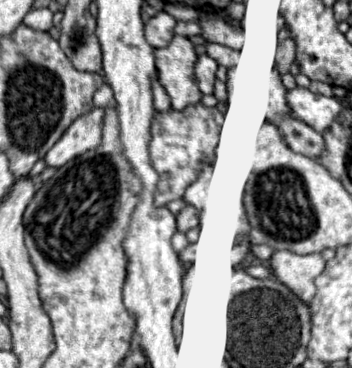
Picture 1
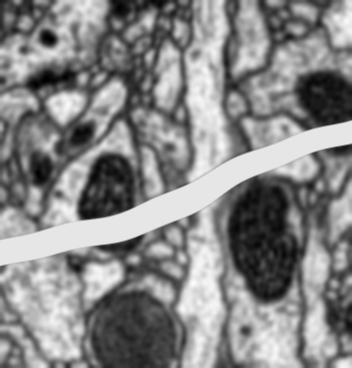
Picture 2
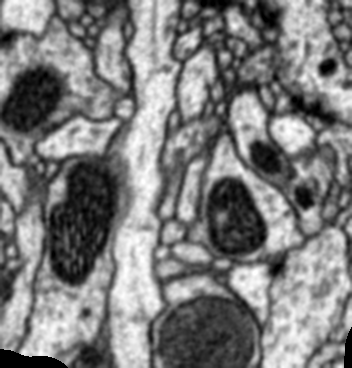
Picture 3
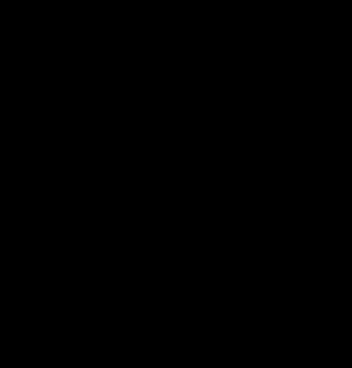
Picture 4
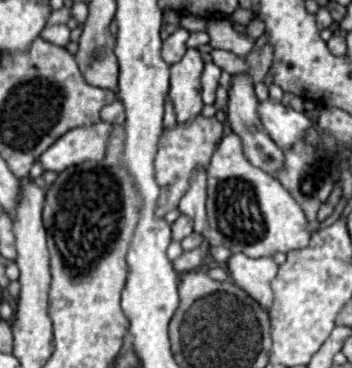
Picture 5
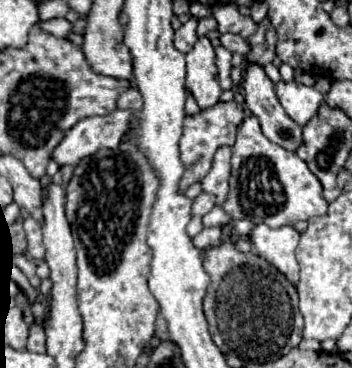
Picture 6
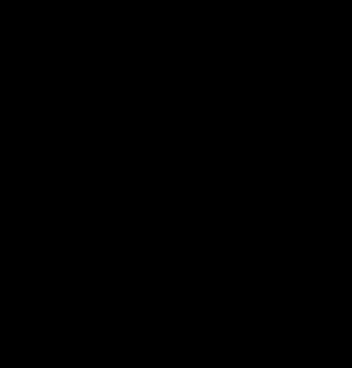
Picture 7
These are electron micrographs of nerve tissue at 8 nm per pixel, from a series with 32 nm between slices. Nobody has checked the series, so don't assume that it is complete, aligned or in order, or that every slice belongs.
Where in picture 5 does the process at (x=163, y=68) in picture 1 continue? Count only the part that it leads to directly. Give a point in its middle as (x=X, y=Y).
(x=186, y=78)

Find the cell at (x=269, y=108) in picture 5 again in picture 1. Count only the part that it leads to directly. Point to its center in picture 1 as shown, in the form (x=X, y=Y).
(x=314, y=110)

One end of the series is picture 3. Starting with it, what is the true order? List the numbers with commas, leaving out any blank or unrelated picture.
3, 2, 6, 5, 1

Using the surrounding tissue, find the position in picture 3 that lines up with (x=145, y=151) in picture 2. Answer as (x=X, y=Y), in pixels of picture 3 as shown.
(x=197, y=167)

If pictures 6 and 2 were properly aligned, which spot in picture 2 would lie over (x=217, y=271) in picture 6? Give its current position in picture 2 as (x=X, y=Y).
(x=163, y=300)

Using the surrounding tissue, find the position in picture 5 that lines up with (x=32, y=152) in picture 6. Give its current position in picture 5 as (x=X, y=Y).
(x=19, y=153)

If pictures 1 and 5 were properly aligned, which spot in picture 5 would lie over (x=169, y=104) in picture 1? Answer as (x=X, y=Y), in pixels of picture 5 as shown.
(x=175, y=117)

